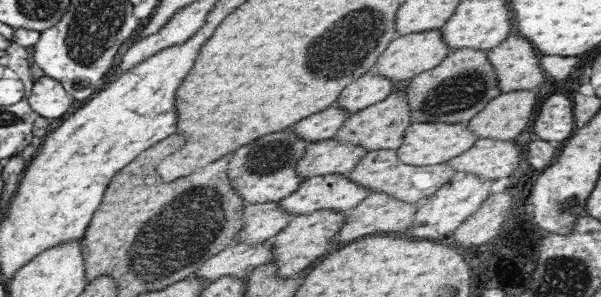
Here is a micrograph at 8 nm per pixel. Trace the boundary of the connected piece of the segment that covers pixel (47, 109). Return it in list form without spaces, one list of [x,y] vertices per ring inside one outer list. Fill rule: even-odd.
[[[44,76],[35,81],[29,104],[44,119],[62,119],[74,105],[74,100],[62,85]]]

